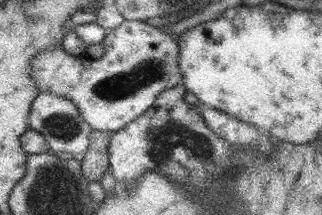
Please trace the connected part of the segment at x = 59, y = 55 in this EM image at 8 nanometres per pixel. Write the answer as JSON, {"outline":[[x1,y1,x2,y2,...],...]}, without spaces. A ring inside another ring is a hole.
{"outline":[[123,20,119,26,104,33,104,52,99,58,86,59,67,54,61,44,36,52,30,60,32,79,38,89,53,95,63,95,72,100,83,120,96,131,114,133,143,114,154,102,159,92,182,84,178,65,178,44,168,34,139,20]]}

